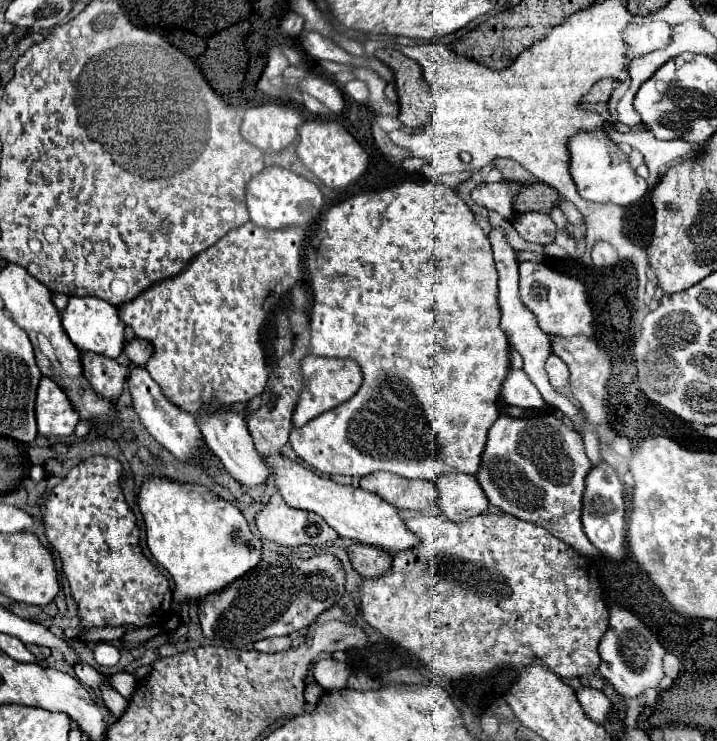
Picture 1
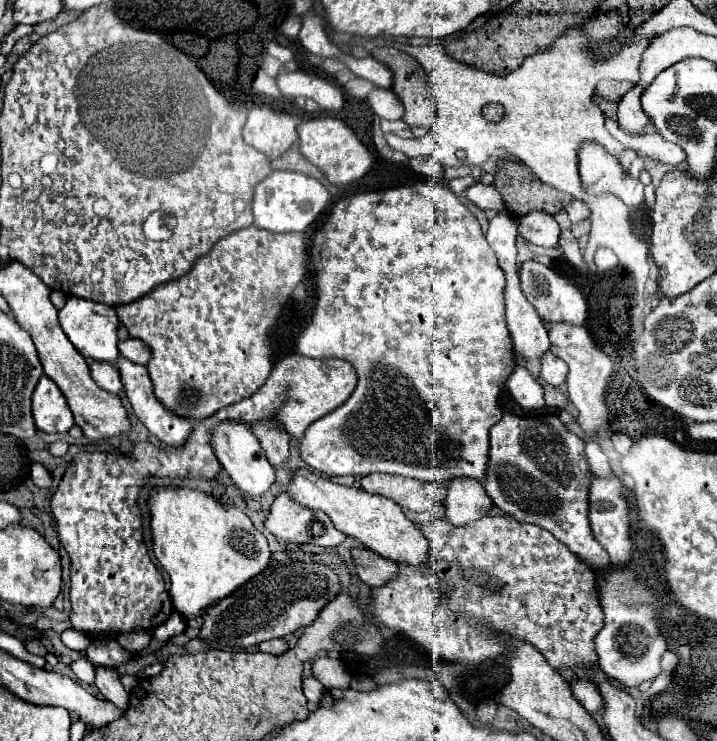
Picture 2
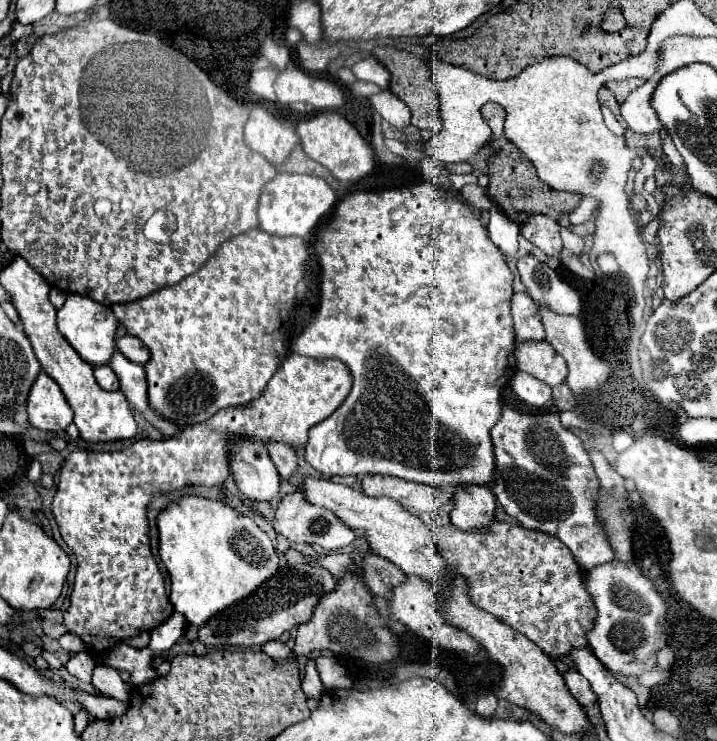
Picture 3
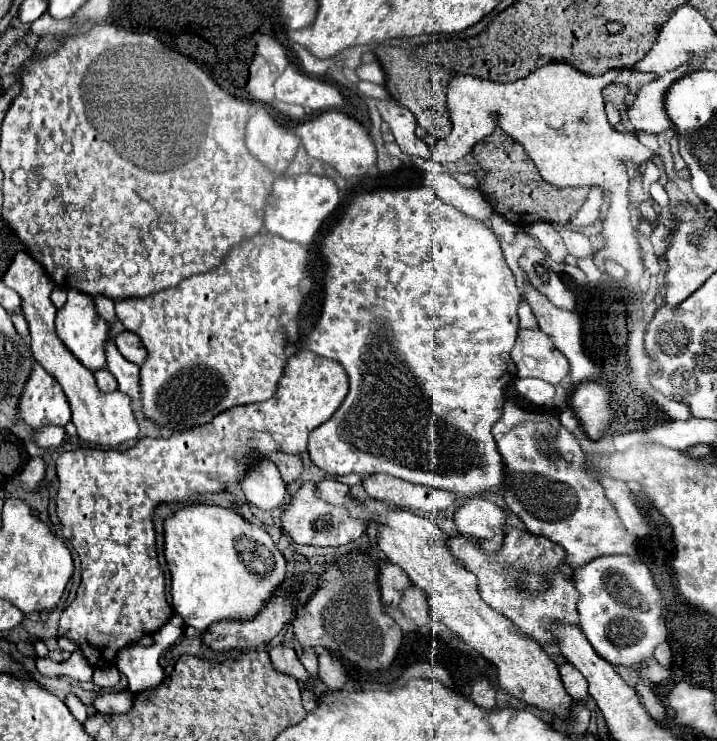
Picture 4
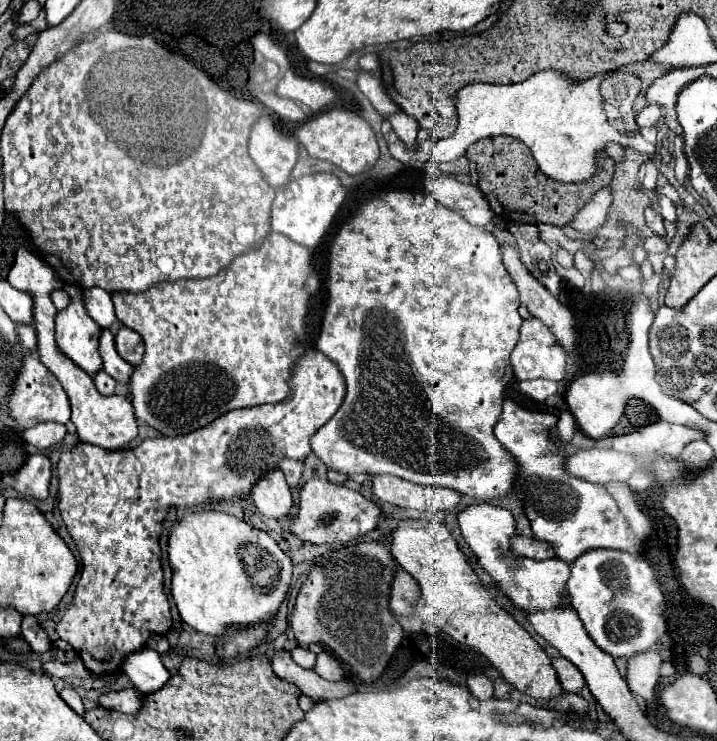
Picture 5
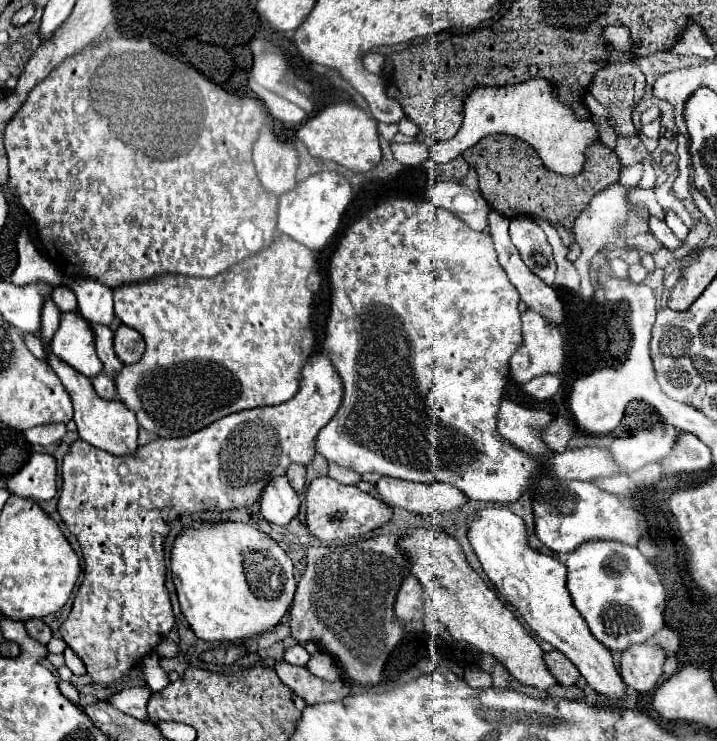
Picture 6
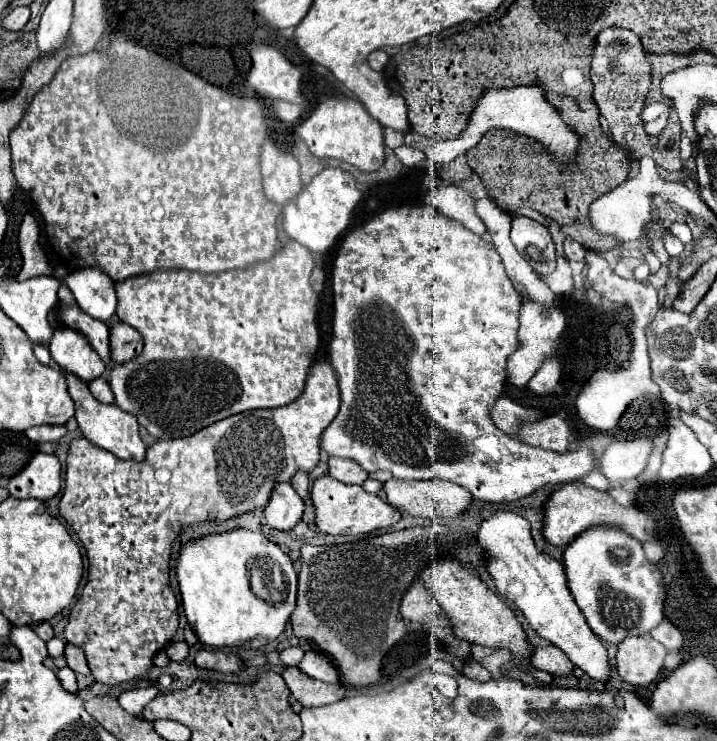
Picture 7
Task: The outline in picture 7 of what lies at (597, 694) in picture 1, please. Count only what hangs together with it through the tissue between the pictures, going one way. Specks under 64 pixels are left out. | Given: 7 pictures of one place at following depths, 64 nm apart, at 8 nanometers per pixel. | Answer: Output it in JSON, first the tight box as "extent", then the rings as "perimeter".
{"extent":[532,644,574,674],"perimeter":[[[552,644],[544,648],[536,648],[532,652],[532,666],[538,670],[546,670],[550,674],[568,674],[574,670],[574,666],[564,656],[564,652]]]}

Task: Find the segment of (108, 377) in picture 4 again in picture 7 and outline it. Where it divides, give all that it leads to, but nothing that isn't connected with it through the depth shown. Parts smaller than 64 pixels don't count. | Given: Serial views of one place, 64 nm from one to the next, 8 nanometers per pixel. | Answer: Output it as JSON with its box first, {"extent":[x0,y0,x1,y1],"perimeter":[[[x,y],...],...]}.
{"extent":[90,376,114,404],"perimeter":[[[100,376],[100,378],[96,378],[96,380],[90,382],[90,392],[92,392],[92,396],[94,396],[98,402],[102,402],[102,404],[112,404],[112,402],[114,402],[112,390],[108,388],[108,382],[106,382],[104,376]]]}

